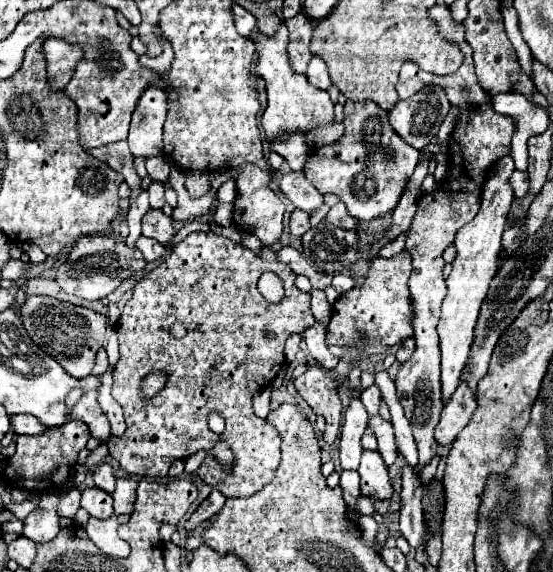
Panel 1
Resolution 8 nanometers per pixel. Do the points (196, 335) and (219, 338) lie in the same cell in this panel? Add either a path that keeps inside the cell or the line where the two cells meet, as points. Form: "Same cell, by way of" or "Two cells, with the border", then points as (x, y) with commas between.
Same cell, by way of (206, 337)

